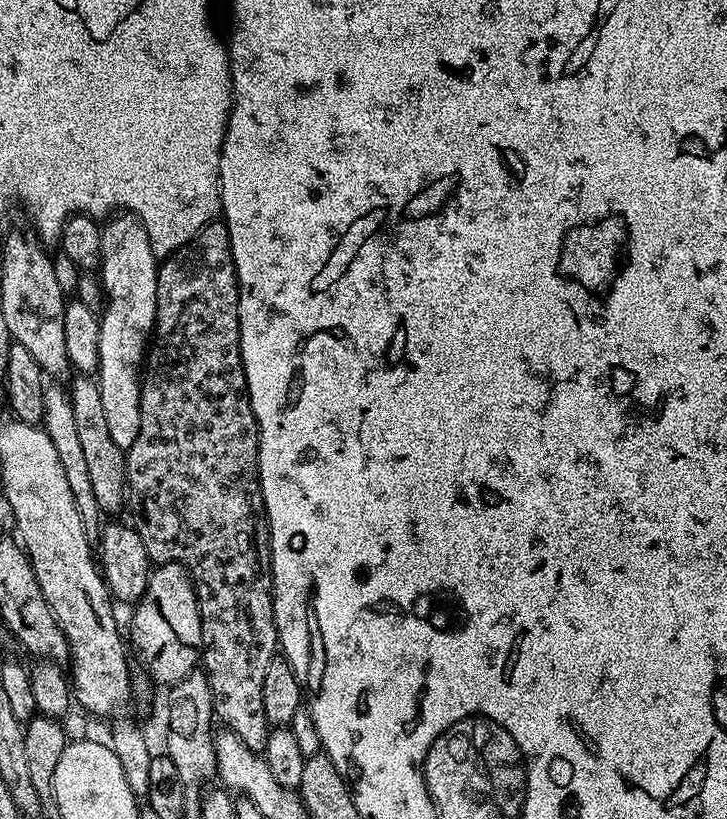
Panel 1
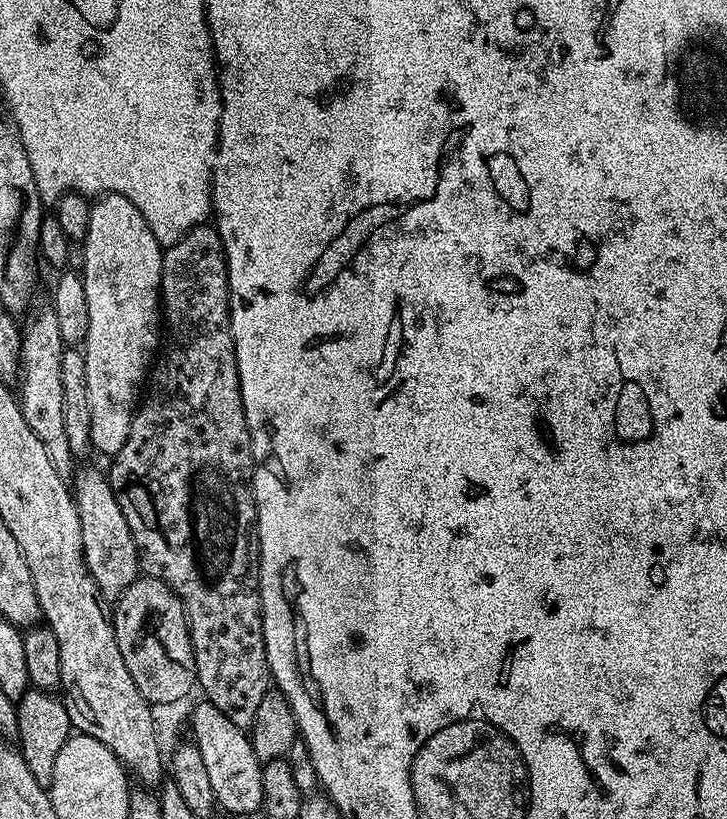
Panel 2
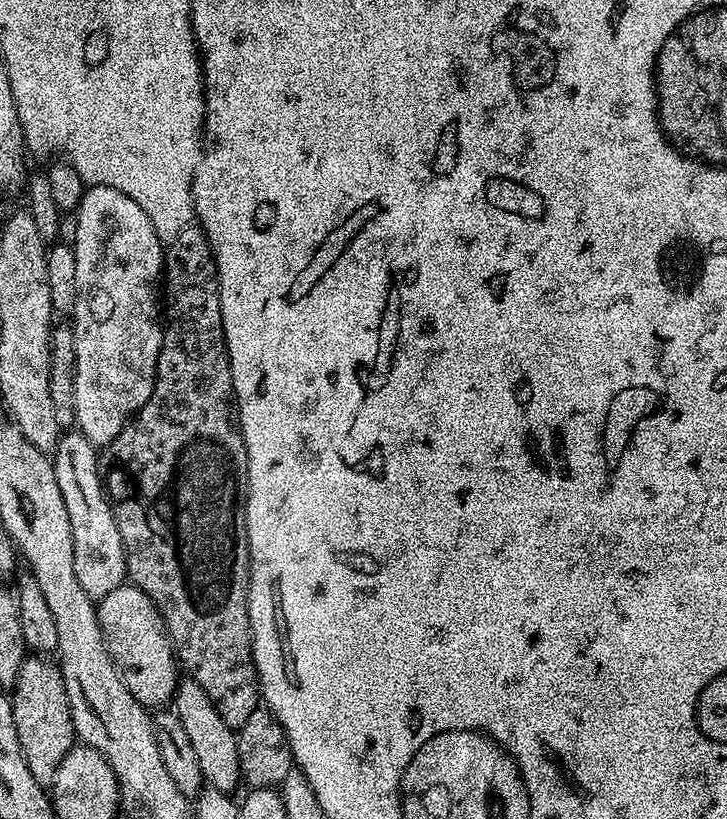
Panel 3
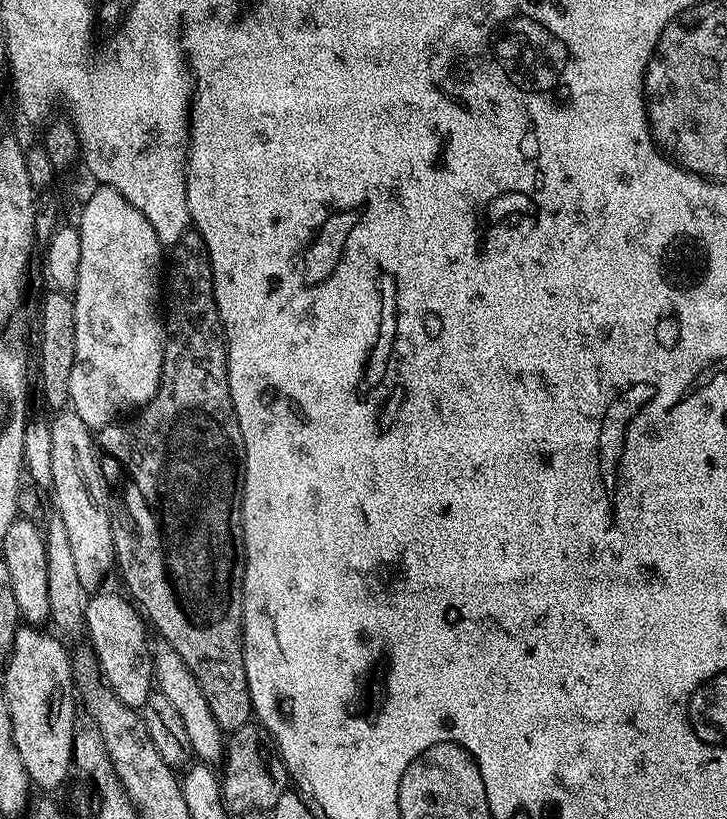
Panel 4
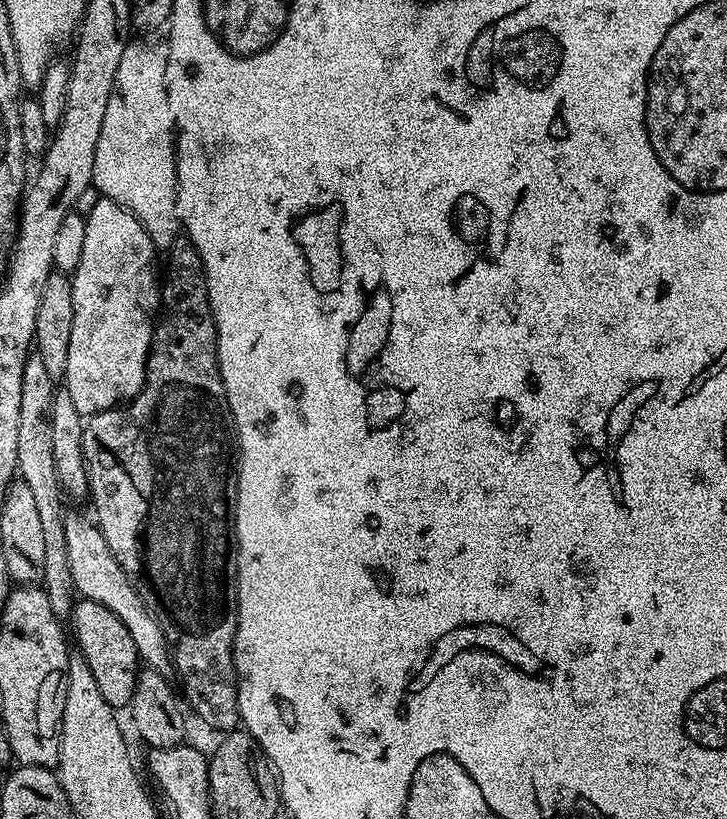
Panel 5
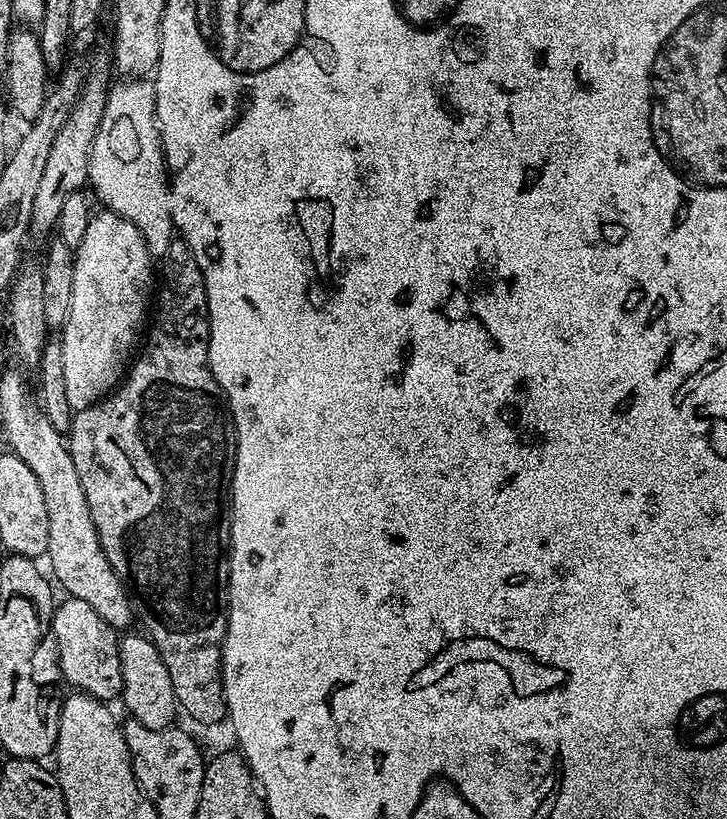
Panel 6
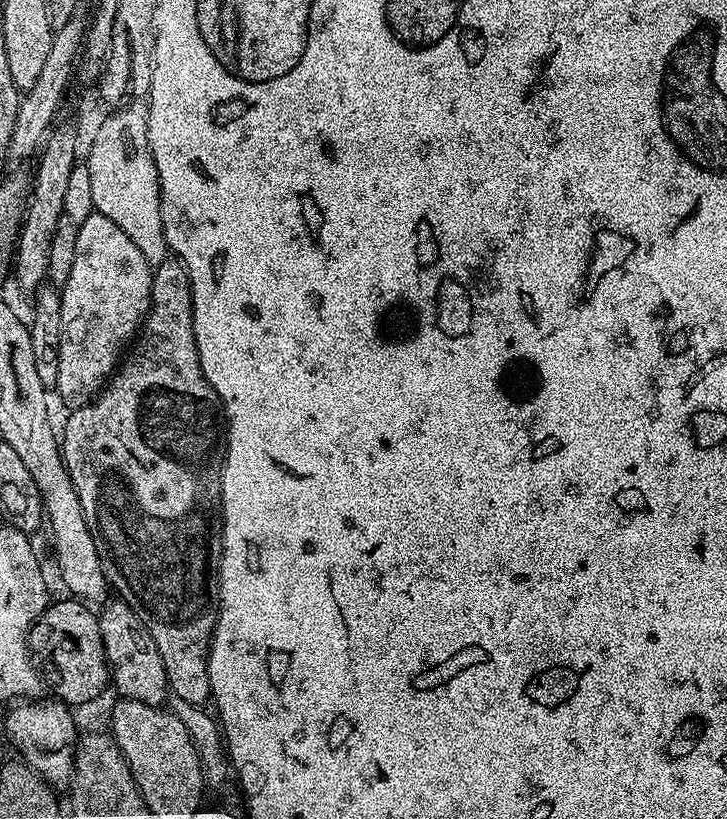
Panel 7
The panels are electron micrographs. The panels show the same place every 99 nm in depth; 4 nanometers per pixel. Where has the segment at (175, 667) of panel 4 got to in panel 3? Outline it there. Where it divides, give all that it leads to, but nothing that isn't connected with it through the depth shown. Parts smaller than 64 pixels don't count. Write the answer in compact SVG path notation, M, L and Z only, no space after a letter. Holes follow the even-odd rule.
M191 678L181 679L176 686L174 711L182 722L182 727L186 729L191 744L194 745L205 785L229 794L235 793L235 788L241 787L242 784L240 759L236 749L236 732L230 726L226 726L226 722L222 722L210 694L206 694L206 690L202 690L202 686L198 686L198 682L194 682Z

